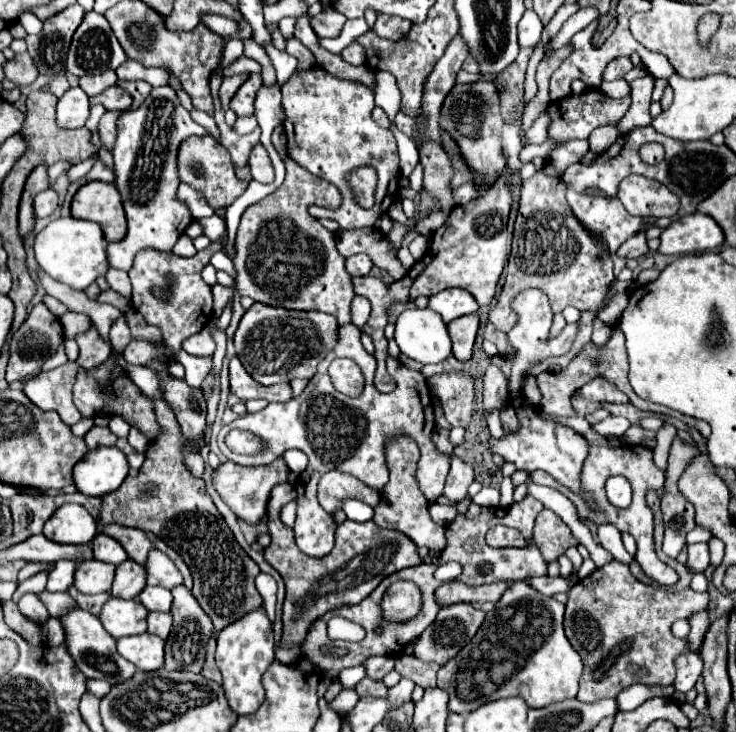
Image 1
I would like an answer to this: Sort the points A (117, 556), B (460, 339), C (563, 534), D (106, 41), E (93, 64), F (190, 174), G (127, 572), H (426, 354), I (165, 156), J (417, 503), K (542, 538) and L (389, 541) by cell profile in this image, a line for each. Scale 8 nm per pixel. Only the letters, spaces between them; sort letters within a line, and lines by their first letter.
A
B
C K
D E
F
G
H
I
J
L

